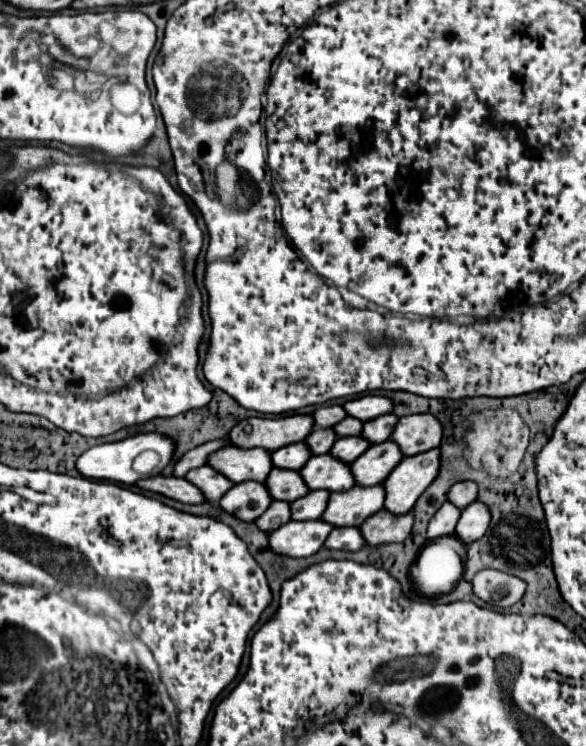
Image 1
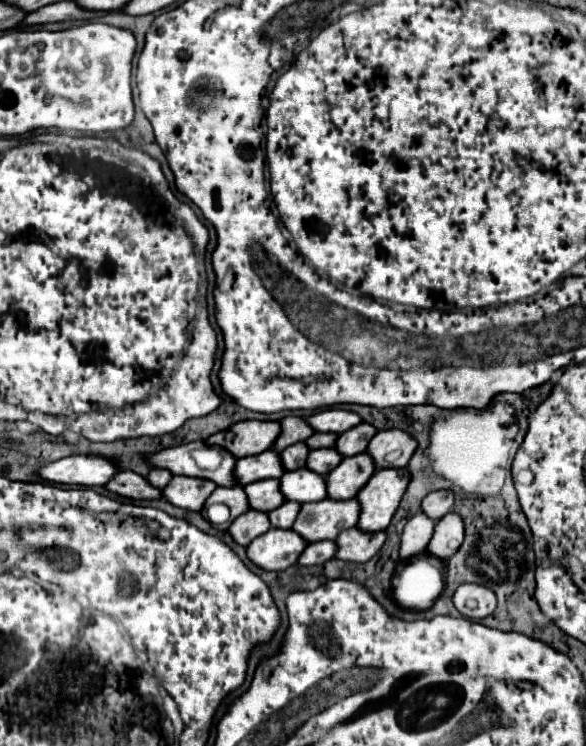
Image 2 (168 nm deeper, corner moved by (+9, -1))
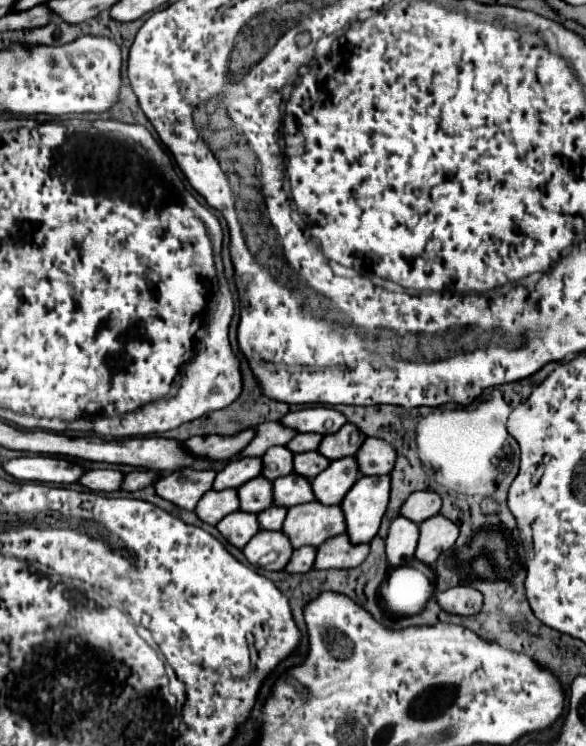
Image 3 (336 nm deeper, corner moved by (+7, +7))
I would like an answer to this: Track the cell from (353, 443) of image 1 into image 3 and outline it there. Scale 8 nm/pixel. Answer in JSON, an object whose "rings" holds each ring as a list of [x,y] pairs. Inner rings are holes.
{"rings":[[[317,450],[313,452],[301,452],[301,454],[295,454],[295,460],[293,460],[293,470],[301,476],[307,476],[307,478],[315,478],[319,472],[323,472],[327,466],[329,466],[329,458],[325,458],[323,454],[319,454]]]}

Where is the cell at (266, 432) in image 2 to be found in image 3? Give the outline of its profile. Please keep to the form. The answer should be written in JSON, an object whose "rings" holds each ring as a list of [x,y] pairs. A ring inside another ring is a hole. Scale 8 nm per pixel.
{"rings":[[[247,428],[233,436],[219,436],[219,434],[193,436],[193,438],[185,440],[183,444],[195,456],[205,456],[209,460],[231,460],[253,440],[253,434],[255,434],[255,430]]]}

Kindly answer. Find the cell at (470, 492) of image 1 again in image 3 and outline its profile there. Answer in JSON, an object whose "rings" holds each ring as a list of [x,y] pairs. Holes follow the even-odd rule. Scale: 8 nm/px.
{"rings":[[[433,490],[413,492],[413,494],[405,500],[405,504],[401,506],[401,516],[409,518],[409,520],[413,520],[413,522],[417,522],[417,524],[421,524],[423,520],[427,520],[427,518],[439,514],[441,504],[443,504],[441,496],[439,496],[437,492],[433,492]]]}

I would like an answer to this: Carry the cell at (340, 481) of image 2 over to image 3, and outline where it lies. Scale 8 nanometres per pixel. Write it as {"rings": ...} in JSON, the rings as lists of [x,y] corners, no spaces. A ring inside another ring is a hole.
{"rings":[[[355,456],[353,458],[339,458],[331,462],[317,478],[313,478],[313,492],[315,500],[323,504],[339,504],[349,488],[357,482],[359,466]]]}

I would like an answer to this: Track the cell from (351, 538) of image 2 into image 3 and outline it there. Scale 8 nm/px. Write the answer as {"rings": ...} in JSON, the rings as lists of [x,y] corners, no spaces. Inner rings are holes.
{"rings":[[[339,534],[337,538],[329,538],[329,542],[317,548],[315,568],[355,568],[359,566],[369,554],[369,544],[353,546],[347,534]]]}

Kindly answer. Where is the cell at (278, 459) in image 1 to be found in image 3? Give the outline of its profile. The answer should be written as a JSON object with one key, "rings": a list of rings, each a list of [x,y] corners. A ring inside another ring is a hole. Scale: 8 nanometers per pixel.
{"rings":[[[233,458],[221,472],[217,472],[213,490],[239,488],[241,484],[249,482],[251,478],[257,478],[259,474],[261,474],[261,458]]]}

